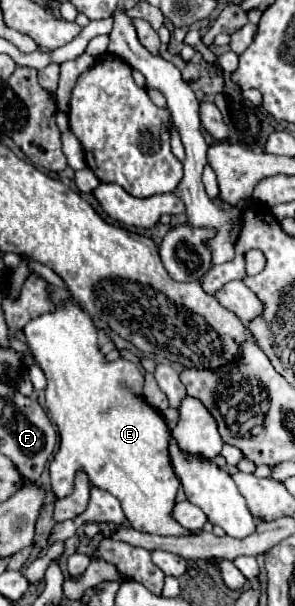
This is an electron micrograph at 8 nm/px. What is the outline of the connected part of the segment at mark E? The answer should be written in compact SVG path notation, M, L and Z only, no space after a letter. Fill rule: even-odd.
M73 303L59 307L55 313L47 313L31 319L25 325L25 337L33 351L33 357L37 359L39 367L43 369L49 381L45 389L47 411L51 419L57 423L61 437L59 451L55 453L49 465L51 489L55 497L67 497L73 489L75 471L83 469L89 475L91 485L109 491L121 501L125 517L129 525L133 525L135 529L143 529L155 535L187 535L189 531L183 529L175 519L171 519L175 493L177 487L181 485L177 475L173 473L167 451L171 433L159 411L155 411L151 405L147 405L141 399L143 373L139 371L139 367L131 361L121 361L121 359L113 363L105 363L105 357L99 353L97 347L97 329L93 327L91 317Z

